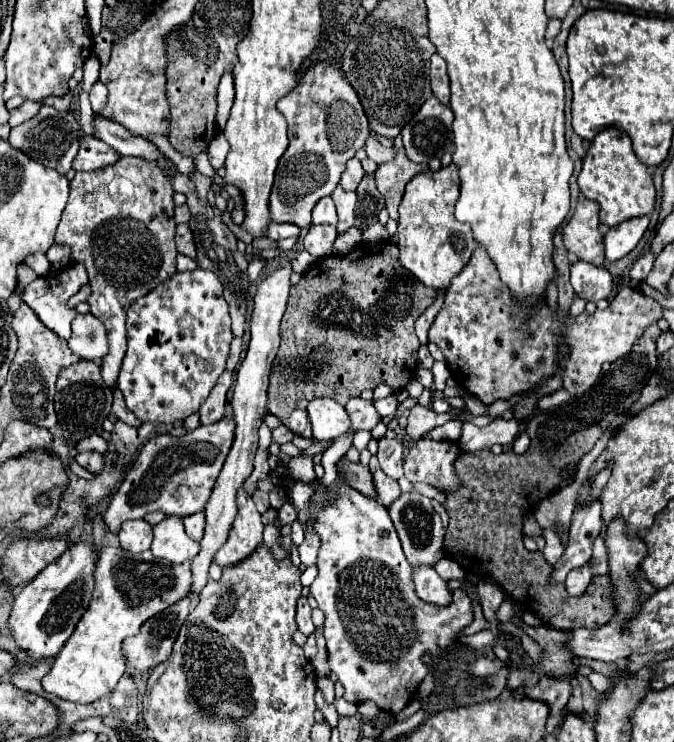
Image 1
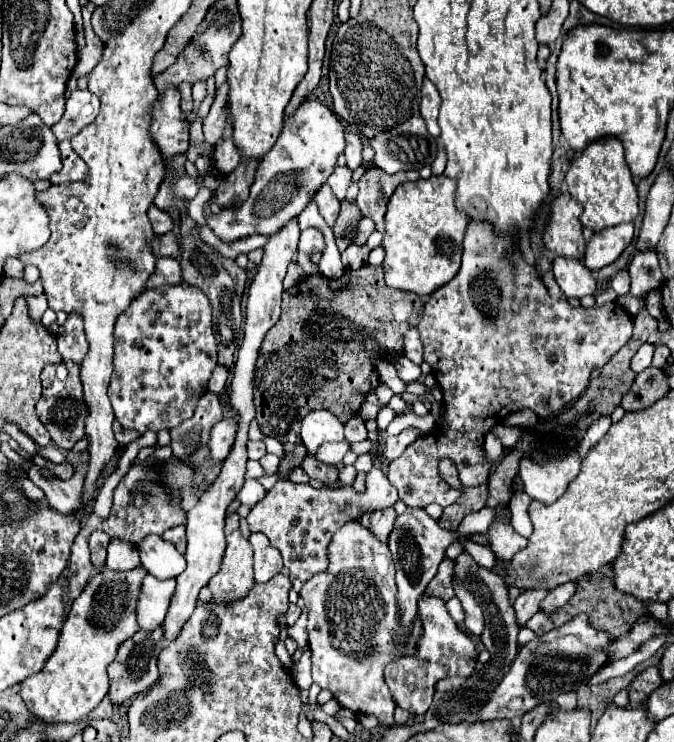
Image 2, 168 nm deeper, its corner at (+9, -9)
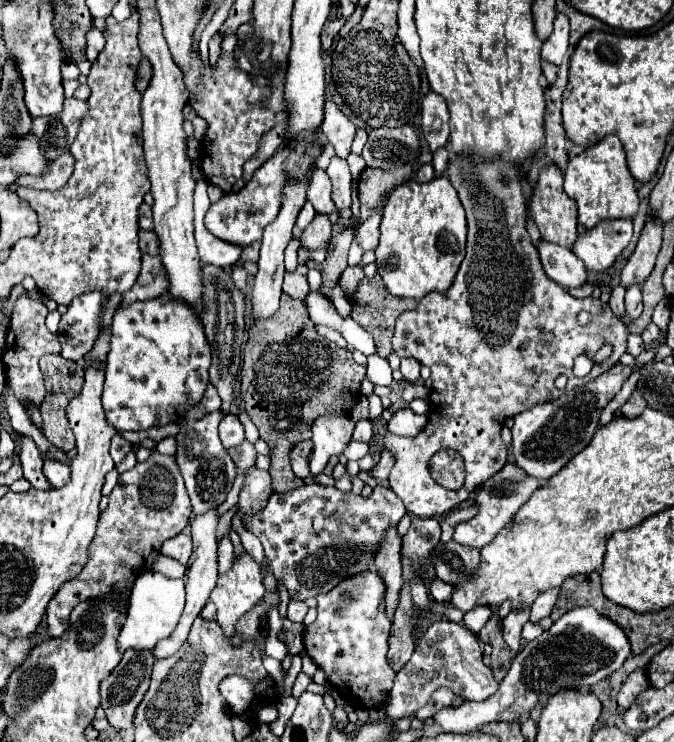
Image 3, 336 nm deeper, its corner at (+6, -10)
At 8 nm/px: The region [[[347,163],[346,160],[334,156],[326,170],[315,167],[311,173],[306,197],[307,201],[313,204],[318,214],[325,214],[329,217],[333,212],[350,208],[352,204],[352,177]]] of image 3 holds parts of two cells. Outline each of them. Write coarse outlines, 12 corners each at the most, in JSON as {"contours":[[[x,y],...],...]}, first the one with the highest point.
{"contours":[[[334,156],[326,168],[337,211],[352,204],[346,160]],[[314,168],[307,201],[318,214],[337,211],[332,182],[326,170]]]}

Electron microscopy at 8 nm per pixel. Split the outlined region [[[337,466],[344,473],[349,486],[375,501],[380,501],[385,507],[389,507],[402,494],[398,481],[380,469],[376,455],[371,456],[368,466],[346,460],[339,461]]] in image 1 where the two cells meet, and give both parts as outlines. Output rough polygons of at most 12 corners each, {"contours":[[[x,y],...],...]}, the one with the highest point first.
{"contours":[[[377,456],[371,469],[378,501],[389,507],[402,494],[397,480],[380,469]],[[346,460],[337,466],[349,486],[378,501],[371,469]]]}

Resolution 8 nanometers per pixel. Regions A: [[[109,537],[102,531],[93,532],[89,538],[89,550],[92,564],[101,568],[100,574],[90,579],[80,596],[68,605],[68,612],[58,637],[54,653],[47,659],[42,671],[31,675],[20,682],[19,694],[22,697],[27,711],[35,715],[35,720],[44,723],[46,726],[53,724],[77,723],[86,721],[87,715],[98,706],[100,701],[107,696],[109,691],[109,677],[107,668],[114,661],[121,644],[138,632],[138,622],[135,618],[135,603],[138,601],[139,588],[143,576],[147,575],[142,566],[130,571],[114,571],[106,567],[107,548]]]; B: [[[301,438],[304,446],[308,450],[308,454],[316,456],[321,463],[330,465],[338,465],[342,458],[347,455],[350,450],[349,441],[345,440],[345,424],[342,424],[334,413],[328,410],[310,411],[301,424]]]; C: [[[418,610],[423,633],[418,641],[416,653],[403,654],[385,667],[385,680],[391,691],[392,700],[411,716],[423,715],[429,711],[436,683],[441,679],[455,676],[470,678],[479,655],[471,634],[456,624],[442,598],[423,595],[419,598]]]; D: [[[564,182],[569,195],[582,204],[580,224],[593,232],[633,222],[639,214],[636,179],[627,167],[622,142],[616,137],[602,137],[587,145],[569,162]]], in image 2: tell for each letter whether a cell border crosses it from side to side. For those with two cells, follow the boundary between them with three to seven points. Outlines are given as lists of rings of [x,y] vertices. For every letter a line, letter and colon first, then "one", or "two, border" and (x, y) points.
A: one
B: two, border (344, 440), (324, 442), (317, 451), (316, 456)
C: one
D: one

